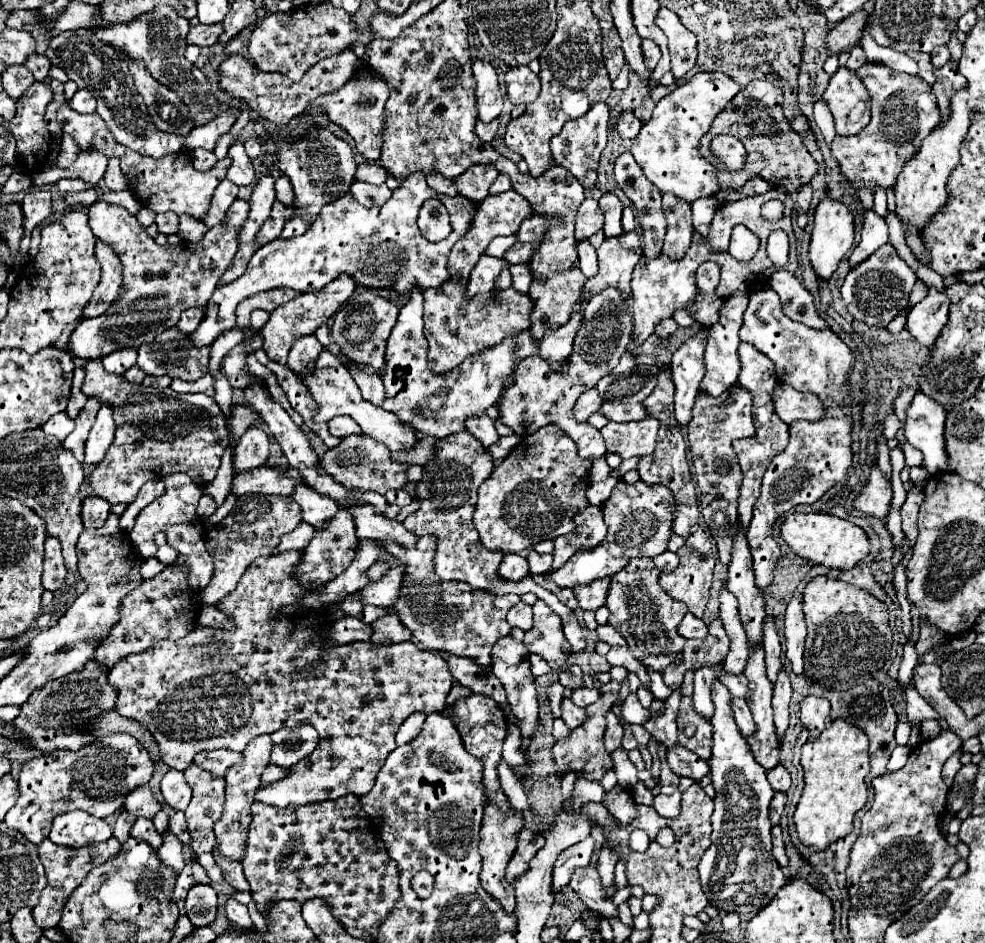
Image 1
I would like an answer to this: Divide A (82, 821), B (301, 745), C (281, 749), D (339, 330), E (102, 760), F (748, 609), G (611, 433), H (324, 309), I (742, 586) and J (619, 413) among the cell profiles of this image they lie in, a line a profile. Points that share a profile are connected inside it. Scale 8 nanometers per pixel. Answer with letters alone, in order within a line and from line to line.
A
B C
D
E
F I
G
H
J

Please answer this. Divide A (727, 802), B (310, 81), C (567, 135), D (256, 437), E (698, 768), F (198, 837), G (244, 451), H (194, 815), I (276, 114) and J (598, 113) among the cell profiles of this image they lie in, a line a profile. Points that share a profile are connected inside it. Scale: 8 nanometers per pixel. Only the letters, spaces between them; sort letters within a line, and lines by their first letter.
A
B I
C J
D G
E
F H

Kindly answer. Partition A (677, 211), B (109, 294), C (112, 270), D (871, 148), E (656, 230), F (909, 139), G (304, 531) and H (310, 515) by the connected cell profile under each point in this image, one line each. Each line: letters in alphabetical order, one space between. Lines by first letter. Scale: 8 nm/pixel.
A
B C
D F
E
G
H

